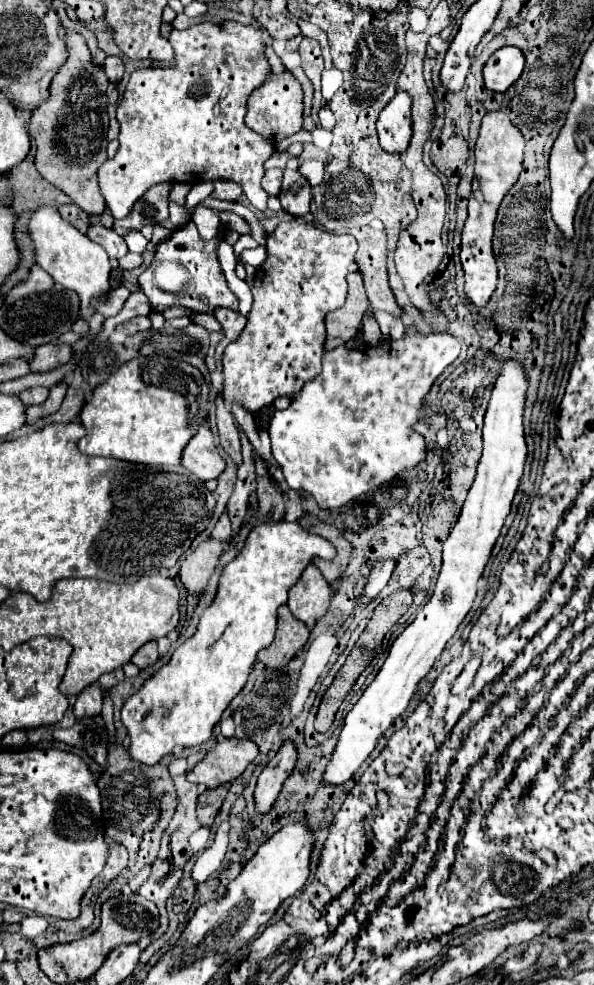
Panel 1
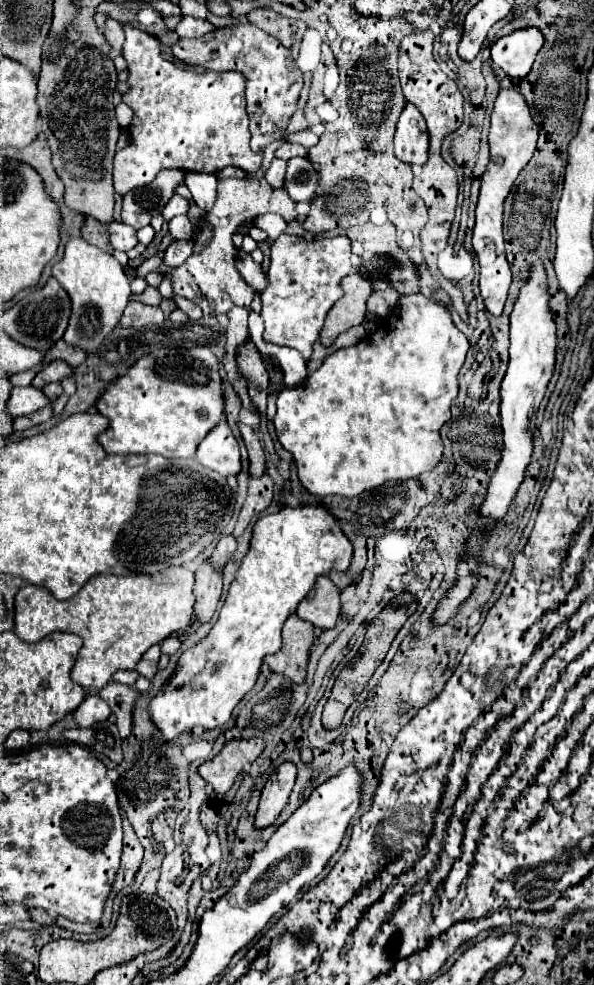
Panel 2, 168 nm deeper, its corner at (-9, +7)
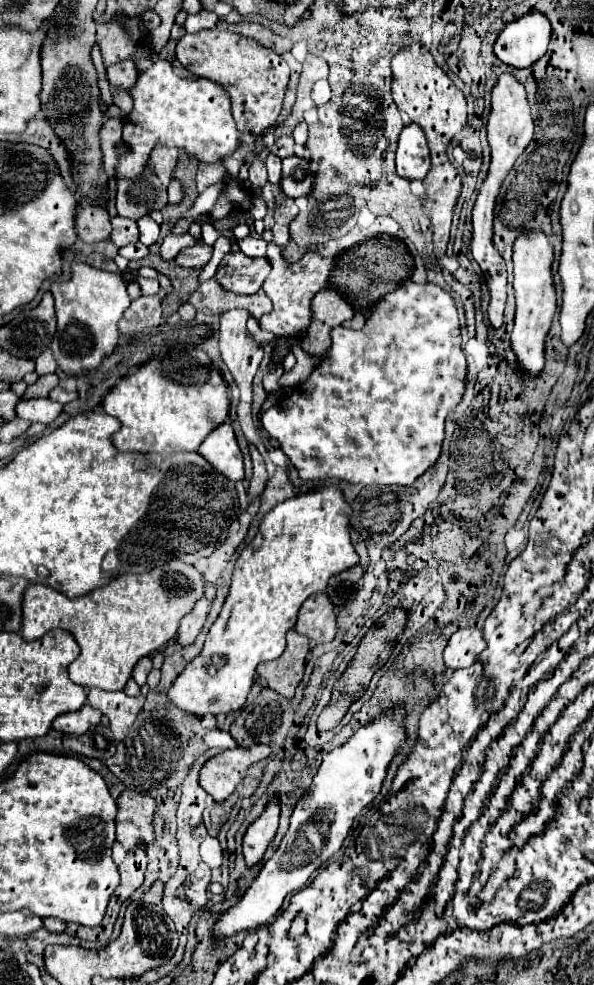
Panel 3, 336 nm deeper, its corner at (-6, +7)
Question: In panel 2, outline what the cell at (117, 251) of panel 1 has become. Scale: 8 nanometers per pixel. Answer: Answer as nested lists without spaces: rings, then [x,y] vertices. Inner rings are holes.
[[[109,223],[109,241],[113,245],[113,249],[119,249],[119,251],[129,251],[135,243],[137,243],[137,237],[135,237],[135,229],[131,225],[125,225],[125,223]]]

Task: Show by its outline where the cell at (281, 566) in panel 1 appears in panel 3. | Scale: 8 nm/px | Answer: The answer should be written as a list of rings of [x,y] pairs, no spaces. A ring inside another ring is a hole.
[[[324,485],[320,491],[308,491],[286,499],[264,515],[258,535],[236,559],[230,593],[218,619],[208,631],[202,653],[192,663],[188,663],[172,683],[168,693],[172,703],[176,703],[182,711],[196,715],[230,713],[244,705],[254,683],[258,663],[274,661],[284,653],[286,633],[294,627],[302,603],[310,595],[324,591],[332,575],[342,573],[360,561],[350,543],[350,513],[352,509],[344,499],[342,489],[338,485]]]

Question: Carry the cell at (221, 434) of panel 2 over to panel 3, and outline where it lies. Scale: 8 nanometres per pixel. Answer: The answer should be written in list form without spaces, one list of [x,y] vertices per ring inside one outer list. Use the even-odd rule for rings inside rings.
[[[224,421],[220,427],[216,427],[200,445],[198,453],[210,461],[210,465],[218,467],[222,475],[226,475],[230,481],[242,481],[244,479],[244,461],[242,451],[236,443],[234,431],[230,421]]]

